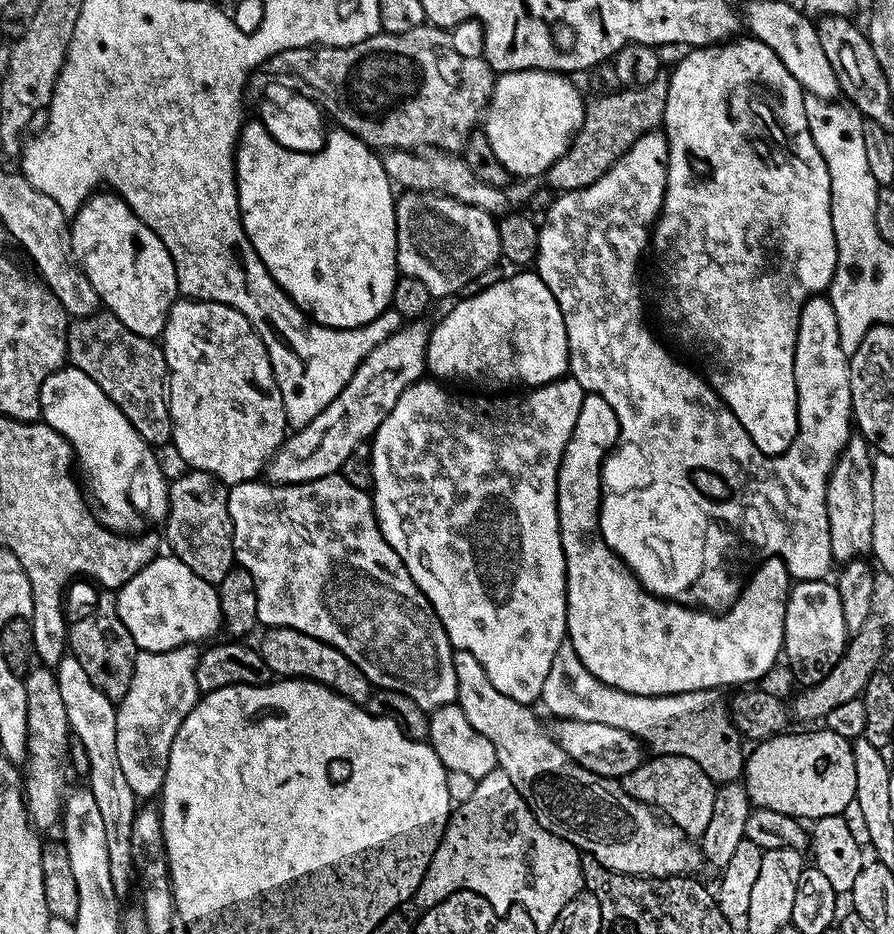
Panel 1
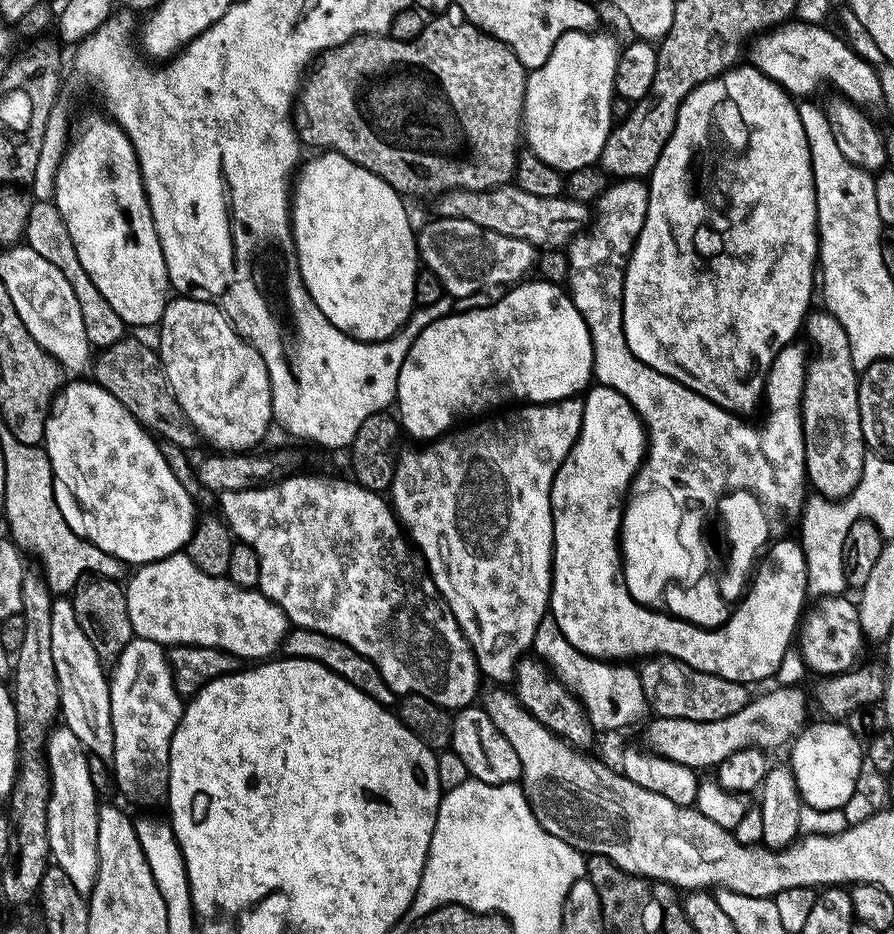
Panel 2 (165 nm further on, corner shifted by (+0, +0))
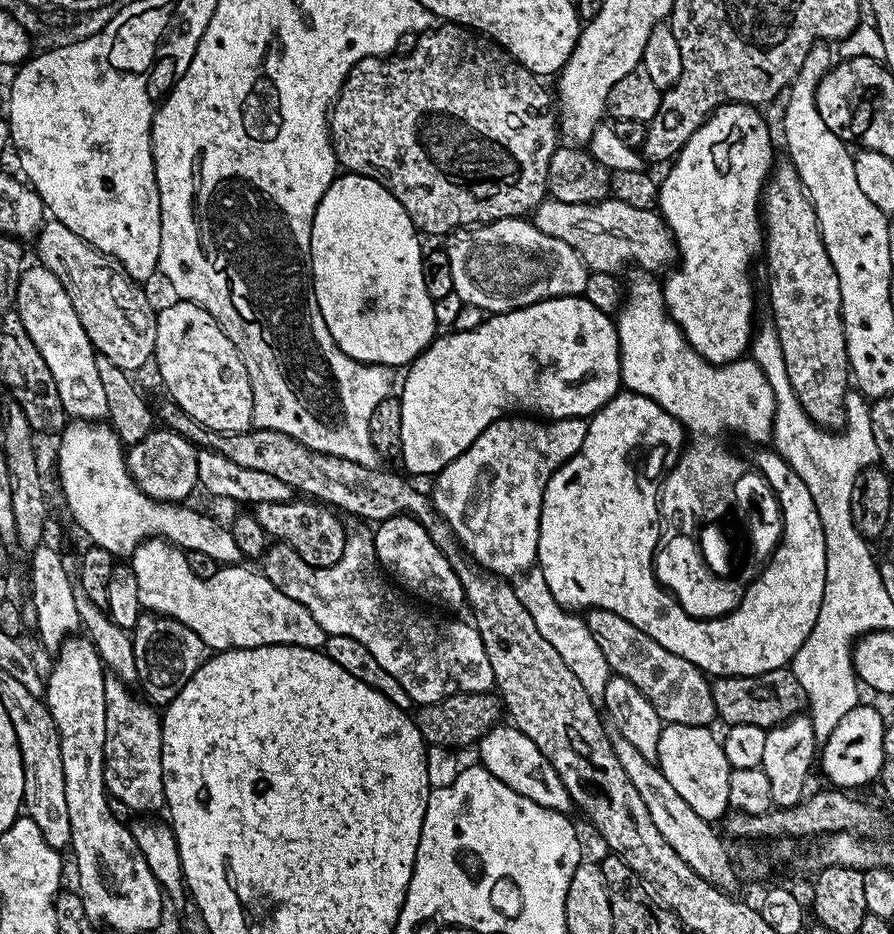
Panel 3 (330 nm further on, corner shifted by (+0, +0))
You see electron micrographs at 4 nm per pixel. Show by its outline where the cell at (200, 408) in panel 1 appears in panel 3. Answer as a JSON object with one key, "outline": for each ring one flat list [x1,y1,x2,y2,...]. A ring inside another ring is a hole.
{"outline":[[177,299,176,304,168,304,156,313,156,351,154,365,160,371,160,380,166,391,172,395,172,404,181,408,190,418,198,421,203,428,215,432,246,432,253,427,254,394,246,366,230,338,218,326,218,322,206,309,193,300]]}

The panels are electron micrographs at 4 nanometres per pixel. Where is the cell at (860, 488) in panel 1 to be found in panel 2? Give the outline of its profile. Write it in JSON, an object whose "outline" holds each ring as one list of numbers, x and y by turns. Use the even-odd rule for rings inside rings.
{"outline":[[827,310,809,311,803,331,808,332,814,355,808,361,804,393,800,403,800,421,804,431,804,470,807,483,815,495,825,500,844,500,862,478,866,445,862,434,862,418,858,414,860,377,850,354,850,338,842,330,842,322]]}

